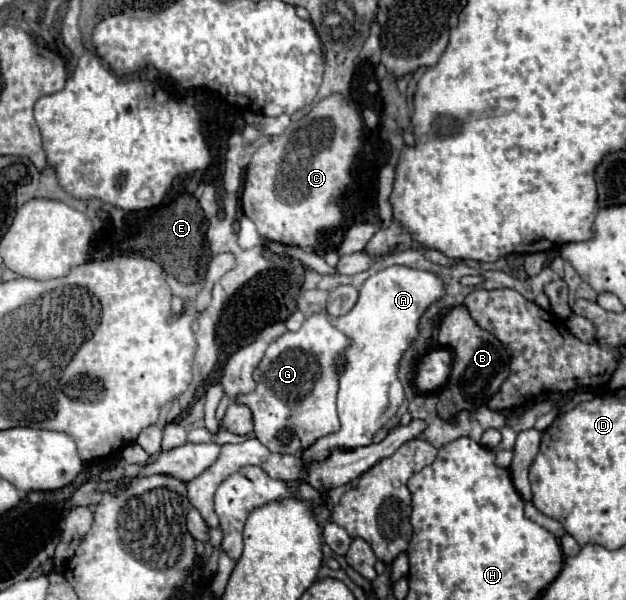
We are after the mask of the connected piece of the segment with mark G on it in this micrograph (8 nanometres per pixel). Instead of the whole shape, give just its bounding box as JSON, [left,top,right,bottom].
[238,312,350,456]

